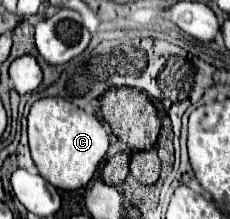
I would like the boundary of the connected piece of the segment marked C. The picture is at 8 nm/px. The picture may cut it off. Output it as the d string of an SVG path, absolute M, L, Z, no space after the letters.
M39 98L27 116L29 150L39 174L61 190L83 188L107 154L109 136L101 122L63 98Z

